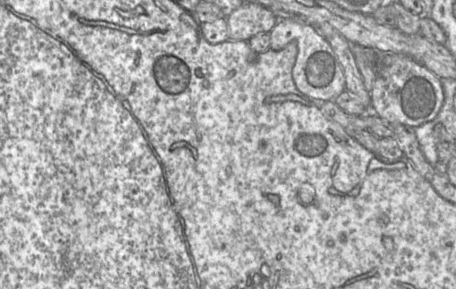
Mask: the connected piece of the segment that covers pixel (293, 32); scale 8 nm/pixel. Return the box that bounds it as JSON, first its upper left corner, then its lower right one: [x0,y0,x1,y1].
[269,20,345,100]

